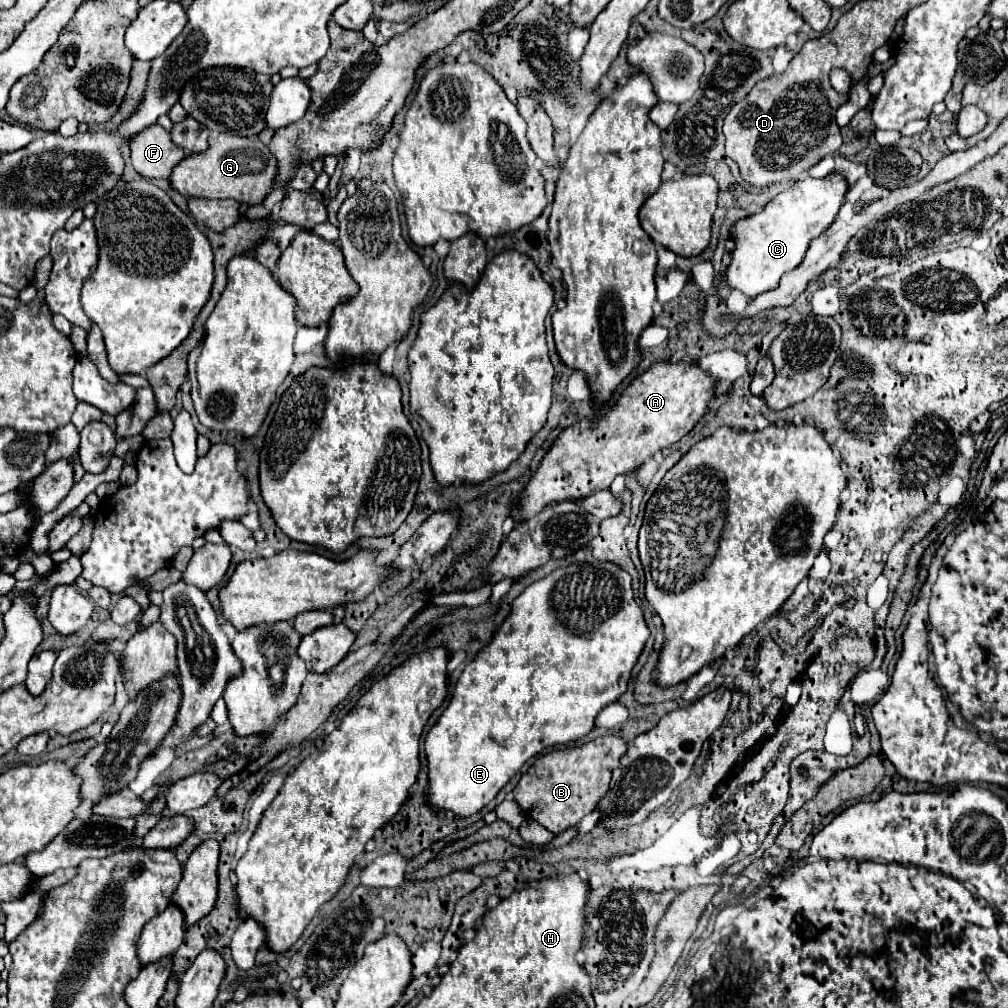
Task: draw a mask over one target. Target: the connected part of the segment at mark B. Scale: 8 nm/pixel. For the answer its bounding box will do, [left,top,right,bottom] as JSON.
[514,737,628,833]

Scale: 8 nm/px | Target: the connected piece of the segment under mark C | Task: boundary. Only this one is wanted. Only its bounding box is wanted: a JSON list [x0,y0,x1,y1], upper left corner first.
[726,171,848,299]

